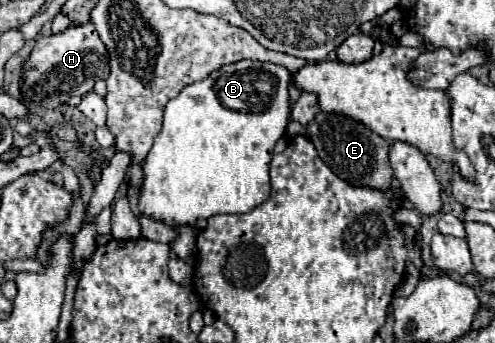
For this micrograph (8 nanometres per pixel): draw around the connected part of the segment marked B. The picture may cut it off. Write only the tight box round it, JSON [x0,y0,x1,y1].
[138,60,292,226]

